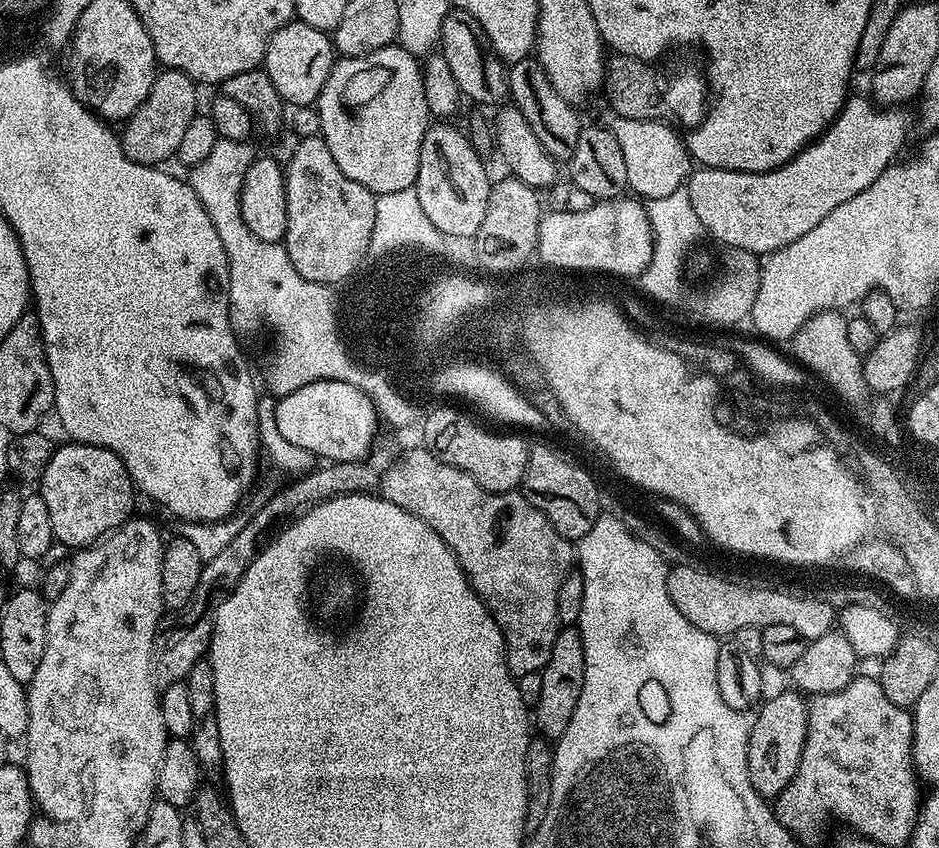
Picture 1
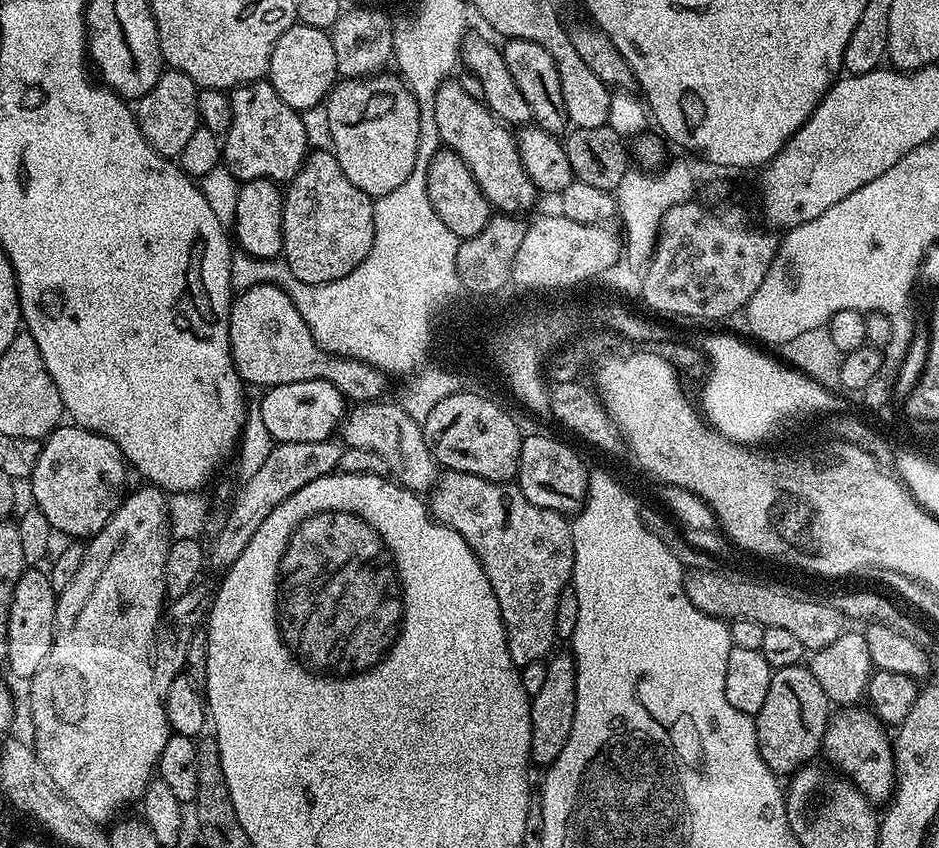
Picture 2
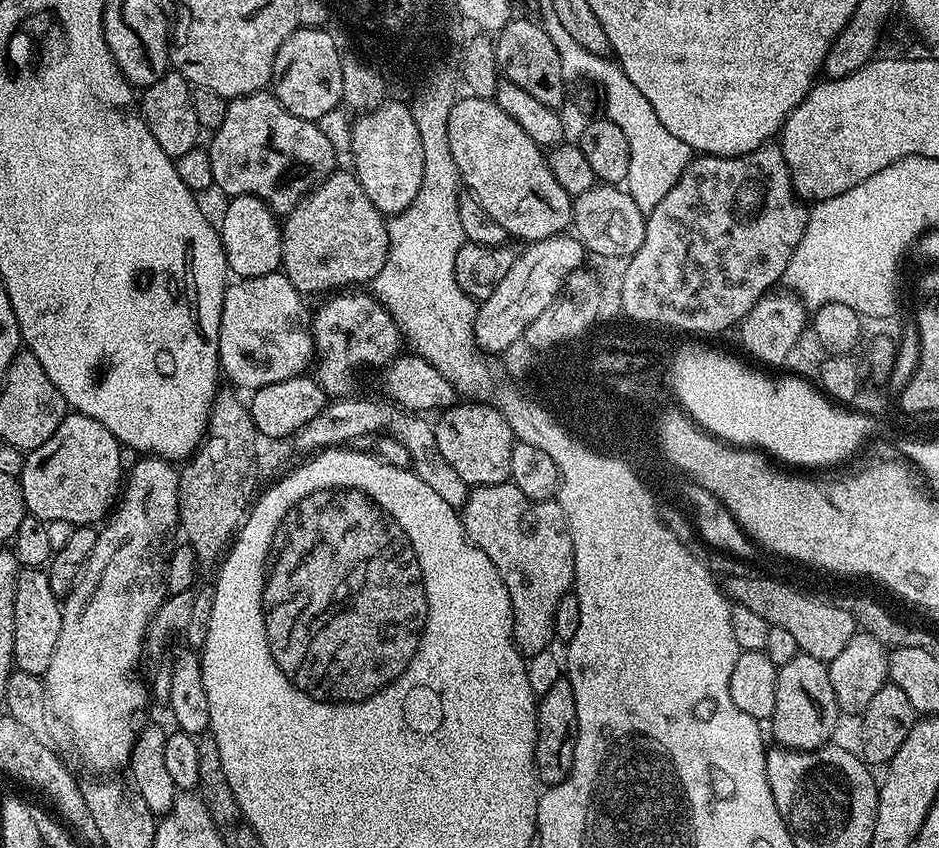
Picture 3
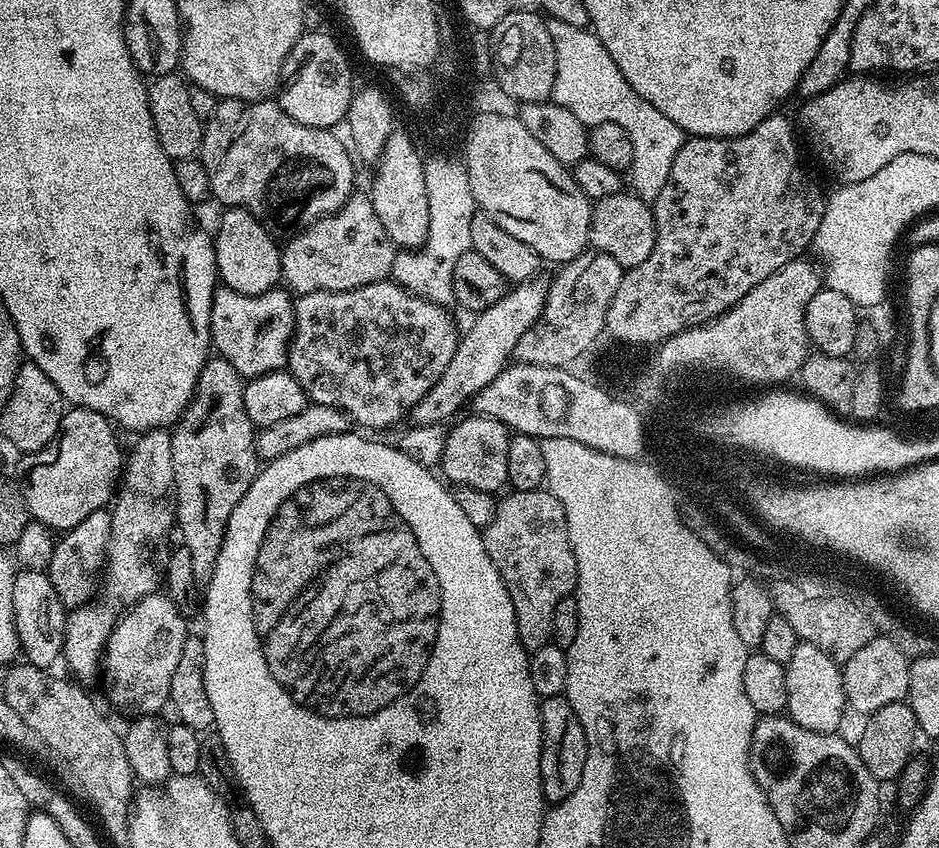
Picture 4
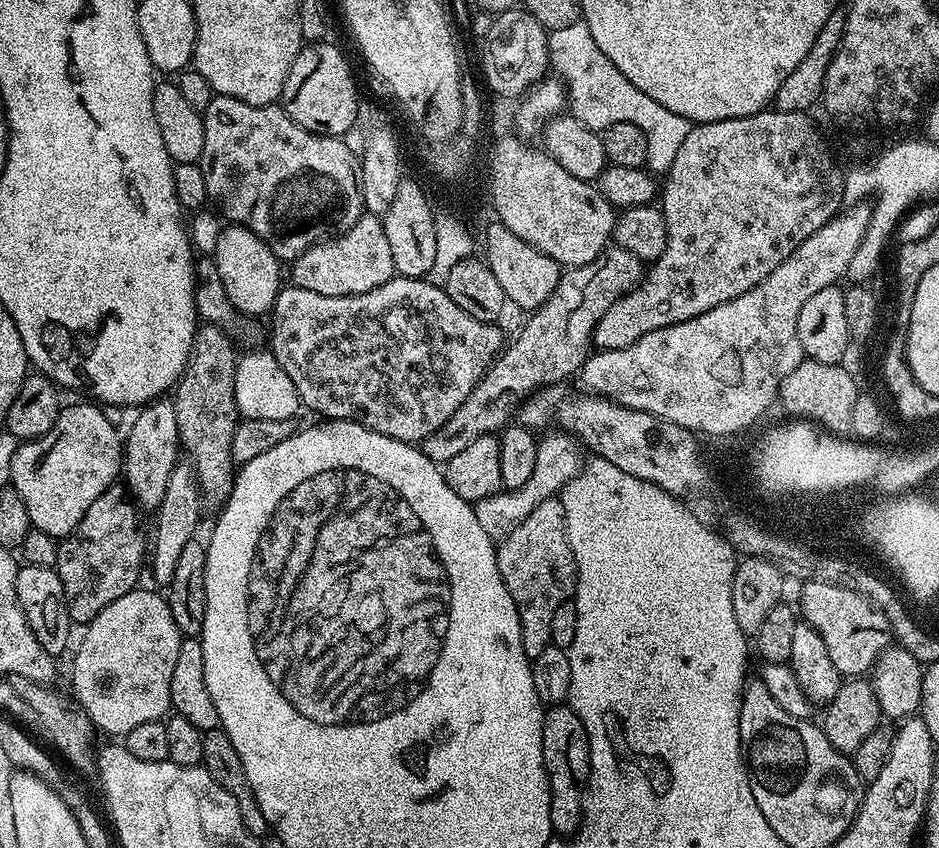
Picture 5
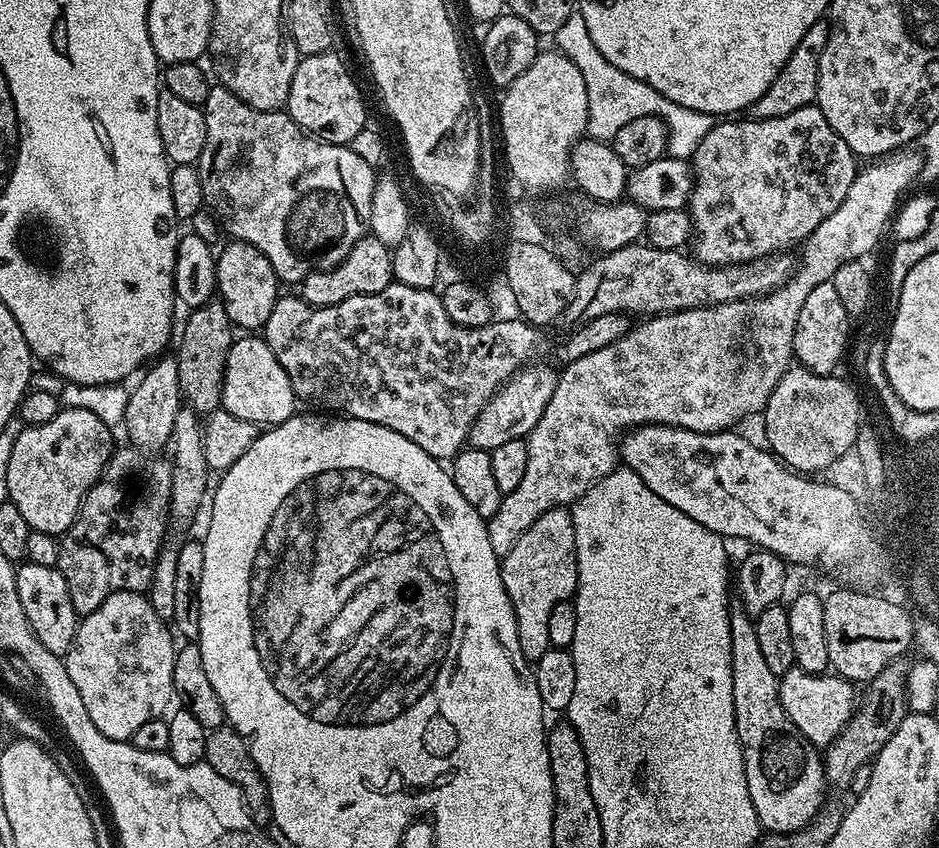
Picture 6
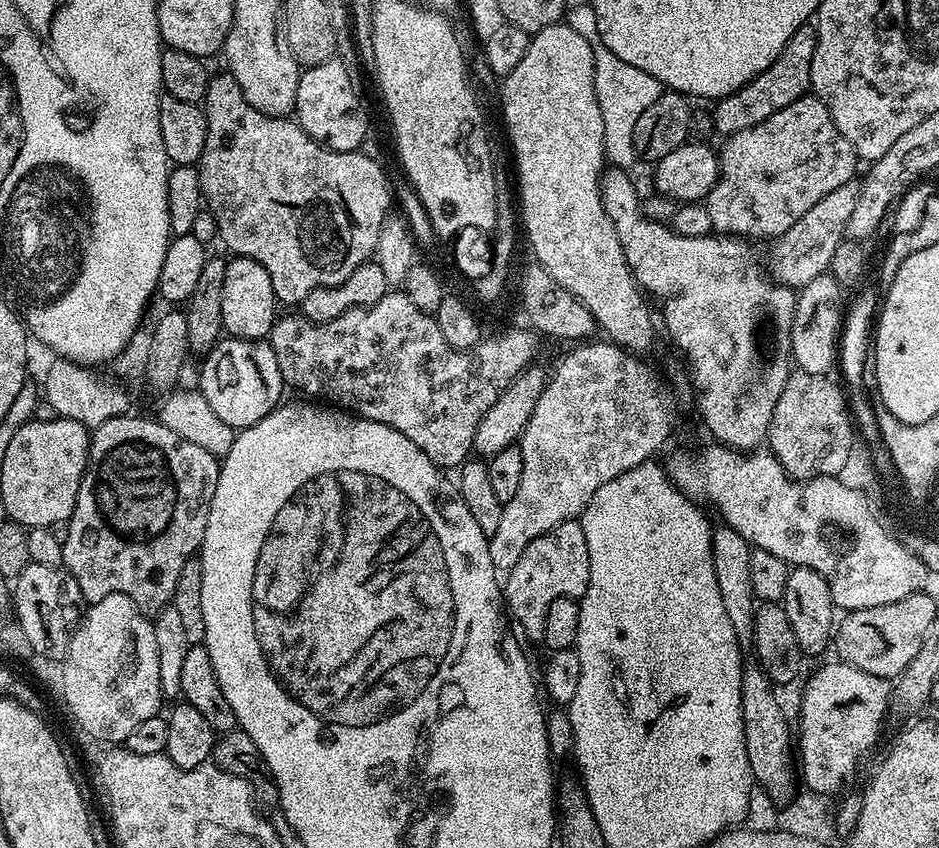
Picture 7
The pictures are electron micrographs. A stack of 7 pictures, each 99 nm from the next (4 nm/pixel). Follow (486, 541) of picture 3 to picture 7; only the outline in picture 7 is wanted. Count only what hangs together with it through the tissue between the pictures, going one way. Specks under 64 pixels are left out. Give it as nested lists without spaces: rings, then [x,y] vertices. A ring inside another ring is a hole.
[[[579,519],[567,520],[554,530],[534,538],[522,558],[506,574],[502,584],[502,595],[511,619],[520,623],[520,628],[536,642],[544,639],[544,611],[554,598],[570,598],[579,601],[586,594],[590,582],[590,550],[586,546],[586,534],[582,534]]]

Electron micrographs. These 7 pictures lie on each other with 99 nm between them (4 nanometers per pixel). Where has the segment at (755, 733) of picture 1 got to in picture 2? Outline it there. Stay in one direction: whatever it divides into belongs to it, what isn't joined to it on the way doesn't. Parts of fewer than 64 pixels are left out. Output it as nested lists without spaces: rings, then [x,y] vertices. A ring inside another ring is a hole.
[[[798,663],[773,671],[766,702],[754,719],[762,762],[766,762],[766,766],[770,766],[777,777],[787,777],[805,764],[813,763],[821,755],[830,719],[828,708],[830,701],[822,686],[818,686],[811,667]]]

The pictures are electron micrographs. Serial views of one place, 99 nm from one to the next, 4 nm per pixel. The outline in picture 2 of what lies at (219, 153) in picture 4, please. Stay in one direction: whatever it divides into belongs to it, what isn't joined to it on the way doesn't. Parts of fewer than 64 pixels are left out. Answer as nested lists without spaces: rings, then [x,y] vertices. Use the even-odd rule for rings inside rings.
[[[265,78],[231,89],[232,121],[222,140],[222,164],[238,180],[293,180],[310,151],[305,117],[295,112]]]

